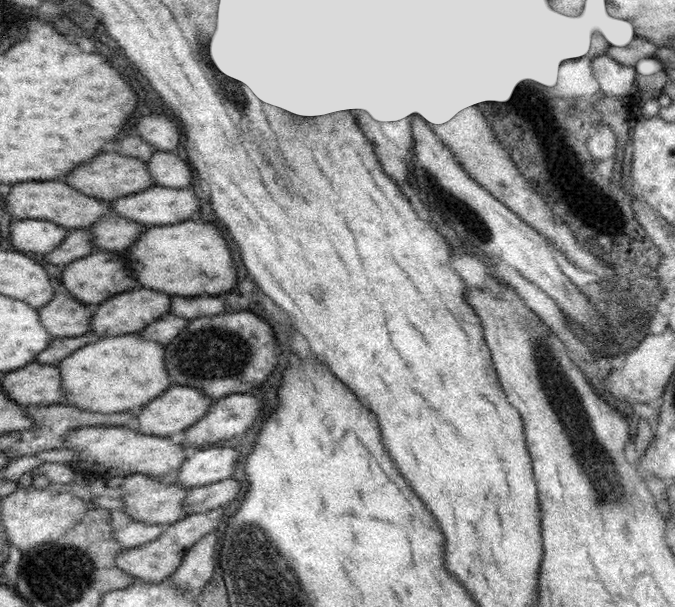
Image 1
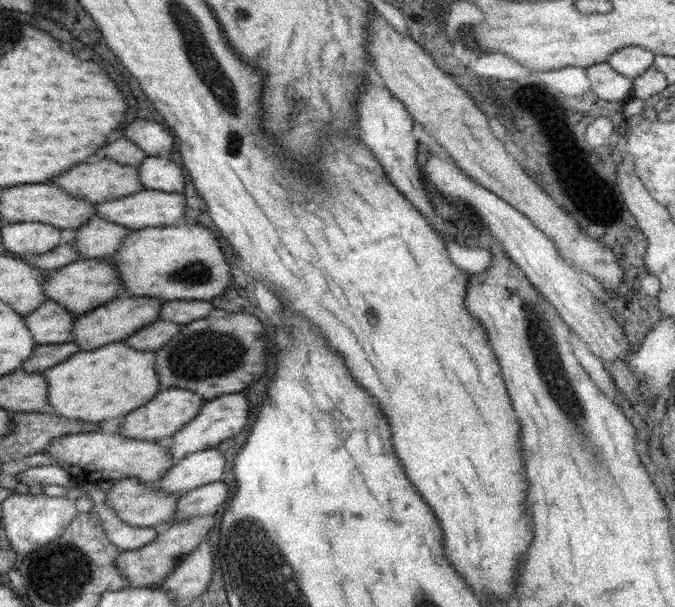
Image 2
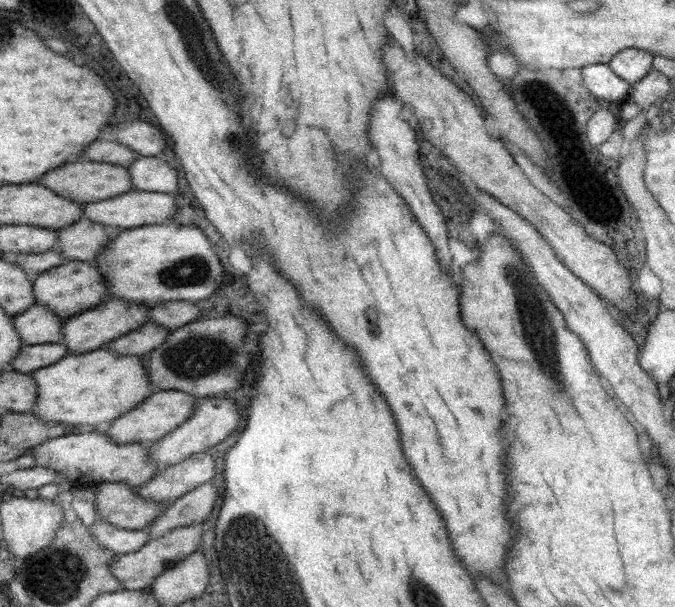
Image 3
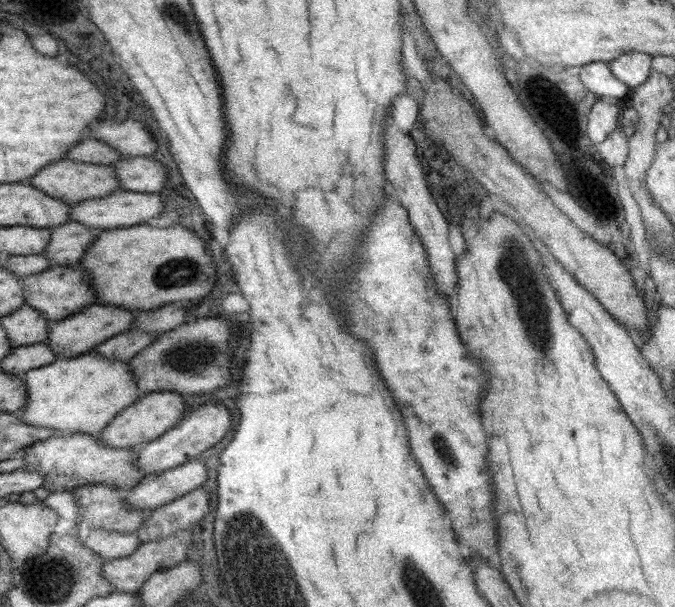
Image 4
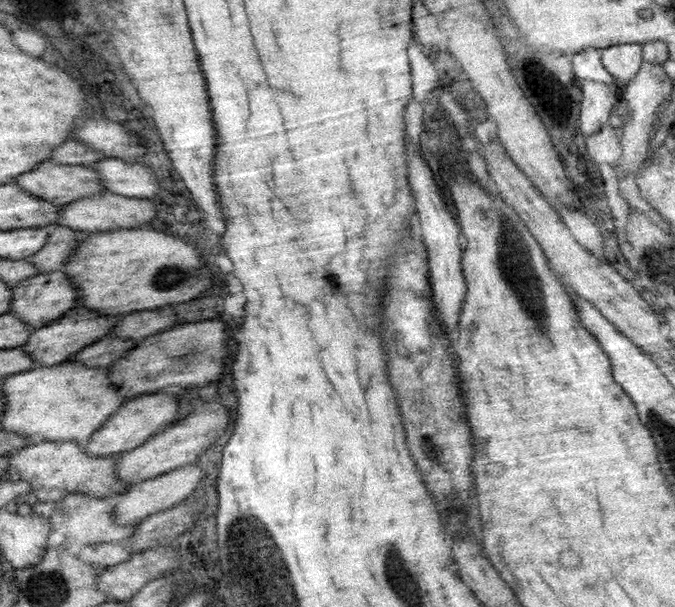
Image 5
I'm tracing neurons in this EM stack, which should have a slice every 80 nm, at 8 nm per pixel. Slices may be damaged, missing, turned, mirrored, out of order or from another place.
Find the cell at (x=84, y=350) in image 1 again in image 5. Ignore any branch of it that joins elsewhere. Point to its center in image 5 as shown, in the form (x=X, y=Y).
(x=64, y=402)

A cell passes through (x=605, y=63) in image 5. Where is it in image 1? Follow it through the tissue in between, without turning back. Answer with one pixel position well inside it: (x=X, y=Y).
(x=630, y=51)

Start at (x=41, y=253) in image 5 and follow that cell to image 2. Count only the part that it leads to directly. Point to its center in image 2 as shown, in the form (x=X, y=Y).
(x=98, y=238)

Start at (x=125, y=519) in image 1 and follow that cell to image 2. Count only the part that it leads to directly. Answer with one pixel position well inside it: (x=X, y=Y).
(x=126, y=538)

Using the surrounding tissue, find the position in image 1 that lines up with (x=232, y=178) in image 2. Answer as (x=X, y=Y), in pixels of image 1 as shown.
(x=231, y=172)

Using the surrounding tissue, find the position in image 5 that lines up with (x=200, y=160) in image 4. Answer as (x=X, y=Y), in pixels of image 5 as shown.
(x=202, y=169)

